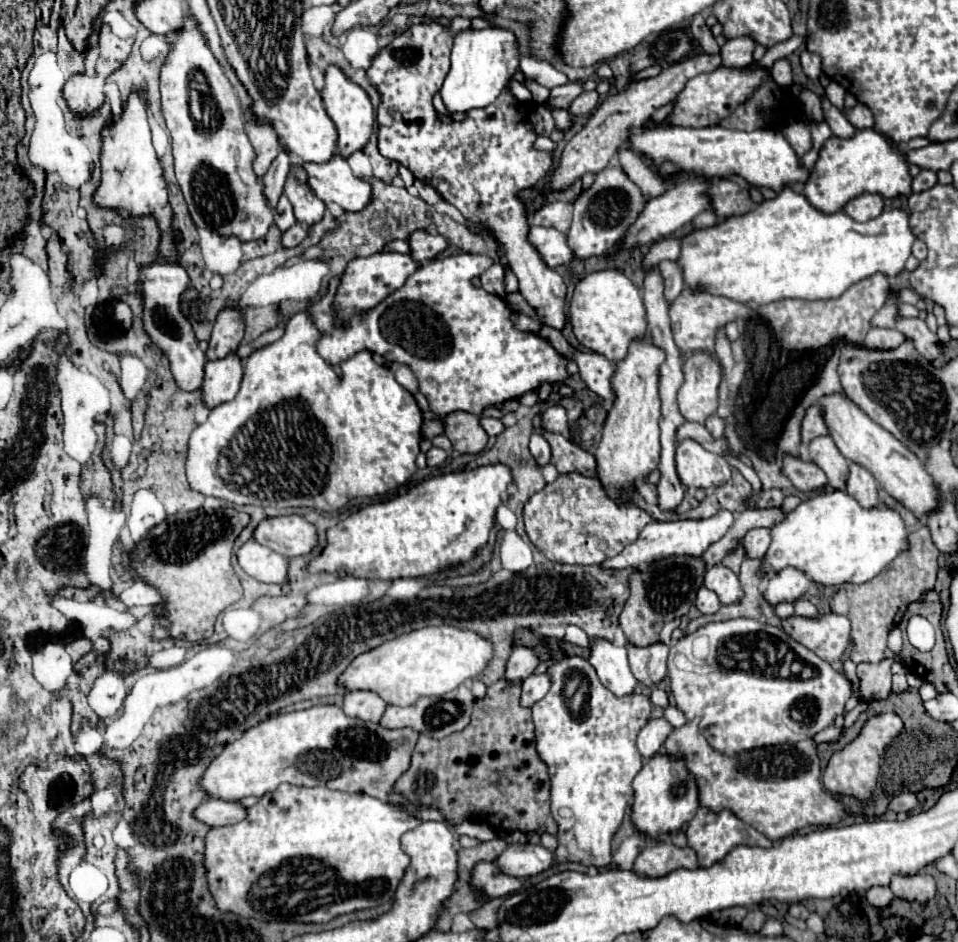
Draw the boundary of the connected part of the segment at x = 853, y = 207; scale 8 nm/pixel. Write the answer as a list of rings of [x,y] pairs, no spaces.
[[[863,193],[855,199],[851,199],[843,211],[845,211],[845,215],[849,215],[855,221],[873,219],[873,217],[881,215],[881,211],[883,211],[883,197],[873,195],[873,193]]]

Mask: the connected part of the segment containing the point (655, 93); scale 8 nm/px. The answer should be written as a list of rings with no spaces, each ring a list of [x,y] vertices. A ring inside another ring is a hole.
[[[693,55],[689,59],[683,59],[681,63],[673,63],[669,67],[665,67],[657,77],[653,79],[643,79],[637,83],[631,83],[629,87],[625,87],[623,91],[619,91],[617,95],[609,95],[609,99],[591,115],[591,119],[587,121],[587,125],[565,145],[563,153],[561,153],[561,161],[559,165],[553,169],[547,185],[545,185],[545,193],[551,191],[565,191],[569,189],[577,179],[581,179],[585,173],[599,173],[605,167],[617,167],[619,159],[617,159],[617,149],[621,147],[621,143],[627,139],[629,129],[631,127],[641,127],[647,117],[651,117],[651,113],[663,105],[667,105],[683,87],[689,79],[701,75],[701,73],[711,73],[721,65],[721,57],[719,55]]]

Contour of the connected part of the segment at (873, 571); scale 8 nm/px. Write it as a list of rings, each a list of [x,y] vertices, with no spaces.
[[[825,489],[803,501],[797,509],[787,513],[781,523],[771,527],[771,547],[763,557],[761,569],[769,577],[773,573],[779,573],[783,567],[795,567],[805,573],[807,579],[825,587],[837,587],[843,583],[867,583],[869,579],[879,575],[895,559],[895,555],[907,549],[907,535],[909,531],[897,511],[885,505],[879,505],[873,511],[865,511],[849,493]]]

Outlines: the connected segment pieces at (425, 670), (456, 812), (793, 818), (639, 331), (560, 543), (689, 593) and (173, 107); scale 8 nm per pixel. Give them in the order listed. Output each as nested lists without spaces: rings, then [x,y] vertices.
[[[449,625],[423,627],[385,641],[367,653],[361,653],[337,677],[337,683],[347,691],[373,691],[387,705],[407,707],[413,705],[419,697],[449,693],[457,685],[477,677],[485,669],[489,659],[491,643],[487,639],[481,639],[473,631]]]
[[[501,679],[487,687],[487,695],[475,701],[473,717],[465,731],[453,733],[445,739],[419,737],[409,769],[395,781],[393,791],[407,797],[409,803],[435,807],[447,825],[457,825],[465,819],[477,819],[489,823],[495,831],[535,831],[535,833],[557,833],[557,823],[549,811],[549,773],[541,763],[535,749],[535,733],[531,721],[531,709],[519,705],[519,685],[507,687]]]
[[[695,721],[673,729],[665,741],[669,757],[681,757],[689,773],[693,773],[699,791],[701,807],[715,813],[729,809],[735,817],[761,831],[767,839],[779,841],[807,825],[831,825],[847,815],[843,803],[823,791],[817,747],[805,739],[793,747],[763,747],[747,751],[747,755],[725,757],[717,755],[707,739],[697,731]]]
[[[615,269],[589,273],[583,281],[579,281],[569,311],[571,311],[571,325],[577,341],[585,349],[607,357],[611,363],[623,361],[629,343],[635,339],[643,339],[647,333],[647,319],[645,319],[641,293],[623,273]]]
[[[577,473],[559,475],[551,485],[535,493],[523,507],[523,519],[531,543],[549,561],[573,565],[599,565],[615,557],[651,523],[651,517],[633,503],[613,503],[599,479]]]
[[[669,557],[653,563],[647,573],[635,571],[629,579],[631,595],[619,617],[619,625],[627,637],[627,643],[647,647],[659,639],[659,631],[665,623],[687,615],[699,587],[703,585],[703,575],[705,565],[699,557]]]
[[[185,13],[185,23],[175,33],[167,59],[161,67],[161,105],[167,129],[171,133],[177,183],[183,191],[193,223],[219,235],[237,237],[243,243],[261,239],[273,223],[273,209],[267,205],[261,179],[253,171],[253,147],[245,133],[241,103],[235,87],[225,75],[225,67],[215,59],[199,29],[199,23],[189,13]]]

